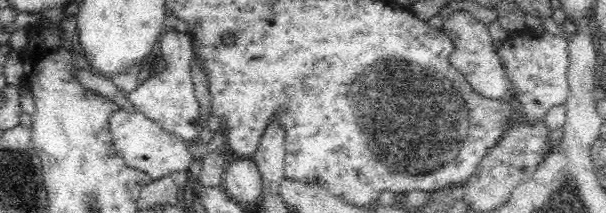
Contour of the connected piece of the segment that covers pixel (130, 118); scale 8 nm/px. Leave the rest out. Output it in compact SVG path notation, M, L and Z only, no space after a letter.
M117 110L109 116L109 129L119 157L131 169L147 173L150 182L176 171L187 171L192 162L192 156L187 149L187 142L170 134L153 120L141 112Z

